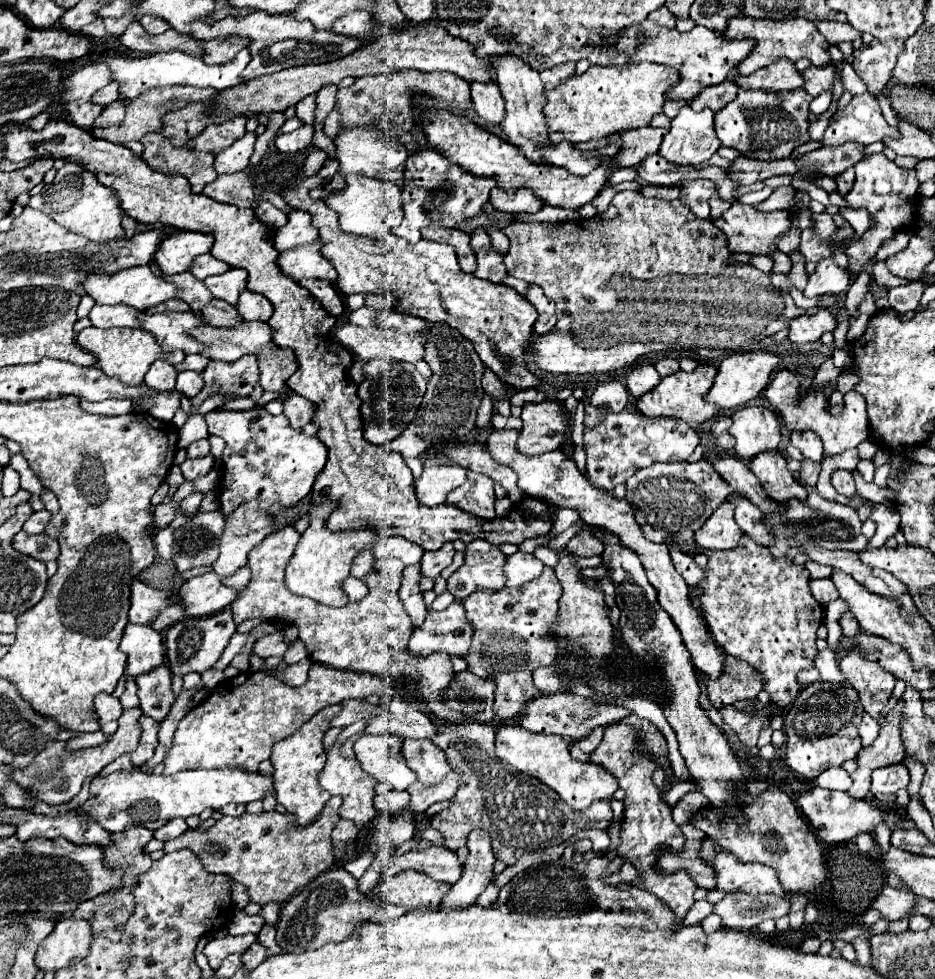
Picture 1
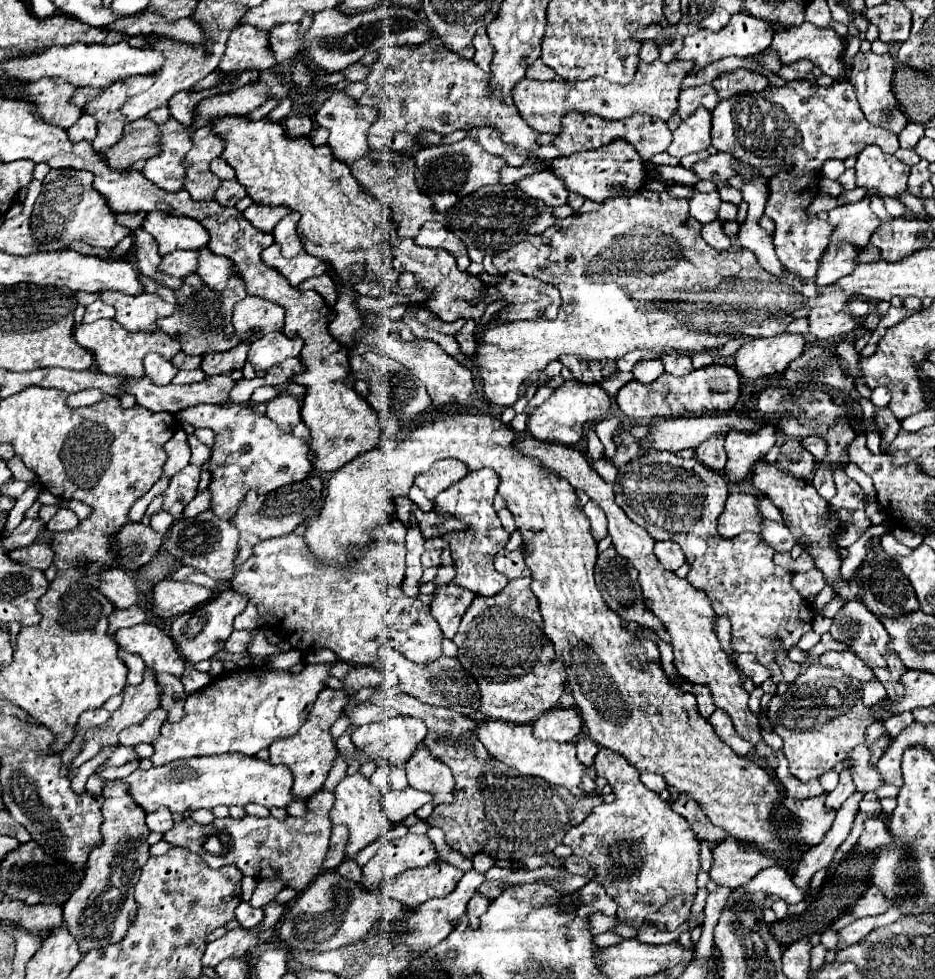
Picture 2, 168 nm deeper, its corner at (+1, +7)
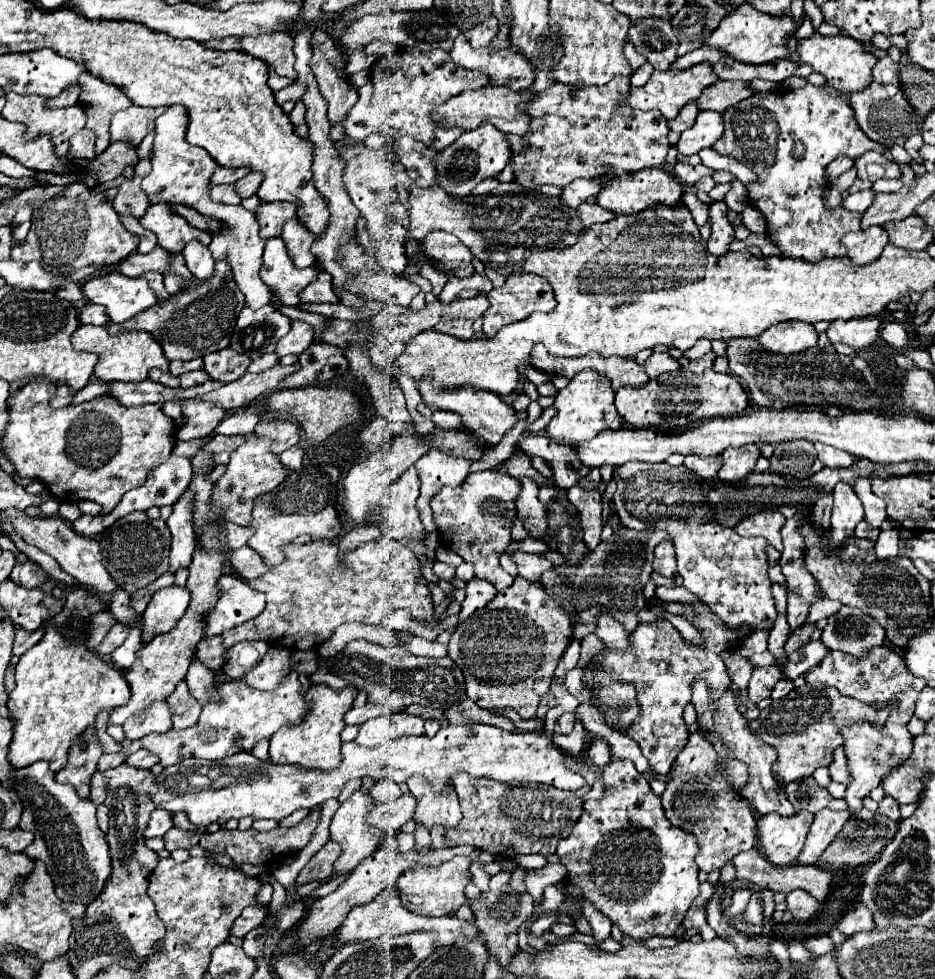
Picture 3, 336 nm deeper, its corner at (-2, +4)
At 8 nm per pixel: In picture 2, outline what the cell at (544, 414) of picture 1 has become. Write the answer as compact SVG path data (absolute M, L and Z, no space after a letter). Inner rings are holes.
M565 381L543 405L531 411L531 415L527 417L527 431L537 441L575 445L585 435L589 425L595 425L609 415L609 407L609 395L601 387L581 381Z

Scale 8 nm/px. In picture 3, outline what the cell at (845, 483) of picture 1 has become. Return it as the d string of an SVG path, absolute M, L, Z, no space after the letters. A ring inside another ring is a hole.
M838 484L834 488L834 508L832 508L832 548L840 548L842 542L854 536L856 524L864 518L864 508L860 498L848 484Z

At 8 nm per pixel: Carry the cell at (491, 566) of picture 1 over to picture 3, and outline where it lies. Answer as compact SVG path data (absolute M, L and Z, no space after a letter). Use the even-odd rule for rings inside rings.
M486 470L468 474L464 484L458 488L442 488L432 500L430 506L434 510L434 522L442 534L442 544L452 548L466 562L476 566L476 576L490 580L498 592L506 590L512 584L512 576L502 570L498 558L510 544L510 532L516 520L516 478Z

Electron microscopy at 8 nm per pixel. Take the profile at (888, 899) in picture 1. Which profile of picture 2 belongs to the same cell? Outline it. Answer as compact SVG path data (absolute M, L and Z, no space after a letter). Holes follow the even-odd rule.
M871 885L871 887L863 893L863 897L855 903L855 907L853 907L851 913L853 913L855 917L881 915L881 913L885 913L887 909L891 909L893 903L895 903L895 901L887 901L887 897L883 895L883 891L881 891L879 887Z

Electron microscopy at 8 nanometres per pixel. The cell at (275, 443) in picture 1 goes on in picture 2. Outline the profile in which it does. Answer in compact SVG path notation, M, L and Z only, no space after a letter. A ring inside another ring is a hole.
M195 405L177 413L177 419L185 419L193 427L209 427L215 431L215 449L211 463L211 509L217 517L231 519L247 495L255 489L259 495L267 495L283 485L303 481L313 469L313 451L309 441L283 433L275 421L265 413L257 413L251 405Z

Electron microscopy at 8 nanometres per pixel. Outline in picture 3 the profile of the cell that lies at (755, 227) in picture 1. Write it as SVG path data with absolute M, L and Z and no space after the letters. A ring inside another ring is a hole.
M806 84L804 88L796 90L782 90L782 92L760 92L754 94L742 102L738 102L734 108L728 108L724 112L724 136L712 146L722 156L734 158L754 170L758 176L758 182L748 188L750 204L760 210L766 218L766 232L772 238L776 246L780 246L782 252L786 252L786 258L800 258L806 262L818 262L824 258L834 256L846 256L846 248L842 248L842 236L846 236L852 230L860 230L860 214L850 212L842 206L828 210L824 206L822 194L826 186L826 166L838 158L840 154L846 154L850 158L860 158L864 152L886 152L888 148L872 142L862 130L858 128L854 120L854 110L850 108L848 94L838 92L836 88L826 86L812 86Z

